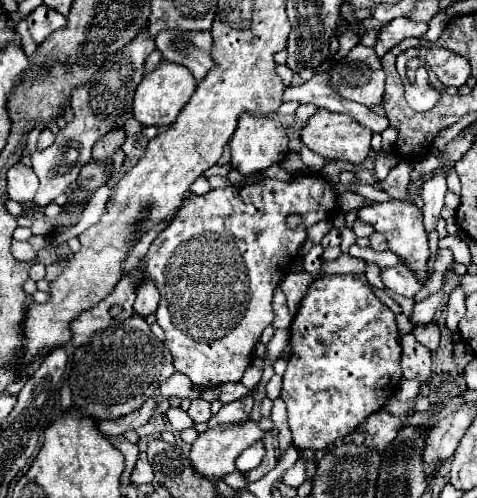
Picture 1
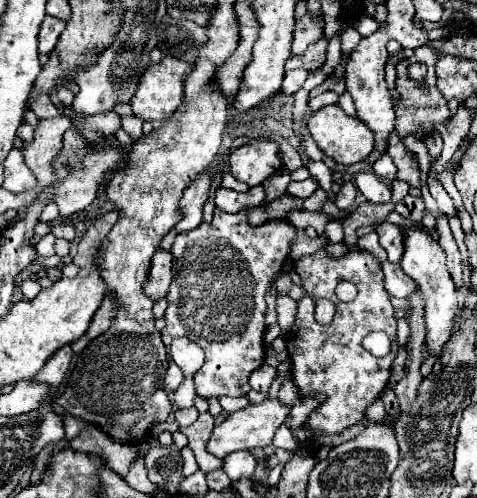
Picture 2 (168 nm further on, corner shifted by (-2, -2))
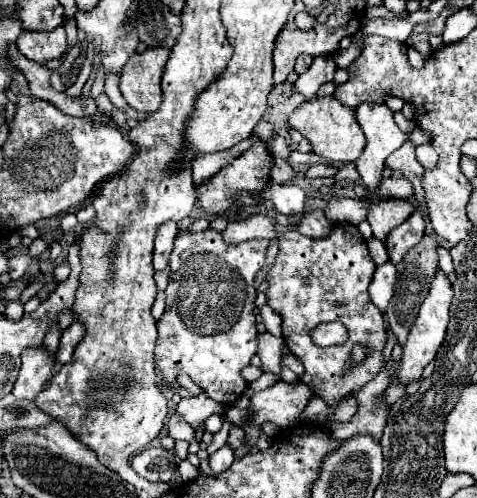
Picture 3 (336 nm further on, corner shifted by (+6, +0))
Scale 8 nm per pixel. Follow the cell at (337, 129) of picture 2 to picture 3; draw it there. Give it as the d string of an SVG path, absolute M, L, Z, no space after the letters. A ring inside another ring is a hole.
M314 97L304 101L288 115L288 125L300 131L312 145L312 151L328 161L350 163L360 157L364 151L364 133L360 133L360 125L356 121L356 109L342 105L336 97Z

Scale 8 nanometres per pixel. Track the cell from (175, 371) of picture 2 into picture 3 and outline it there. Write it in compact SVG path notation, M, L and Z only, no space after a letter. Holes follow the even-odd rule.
M206 229L202 233L180 231L170 257L170 281L166 287L166 311L158 321L158 341L155 347L155 361L164 373L166 381L174 381L178 369L186 371L190 379L214 401L230 407L234 405L244 389L248 387L242 377L242 369L250 365L252 355L258 347L258 331L254 317L254 275L264 265L268 239L250 239L238 245L226 245L222 233Z

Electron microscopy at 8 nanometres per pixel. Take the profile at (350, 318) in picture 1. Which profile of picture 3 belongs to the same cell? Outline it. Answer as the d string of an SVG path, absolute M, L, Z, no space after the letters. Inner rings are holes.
M336 223L330 235L322 239L310 239L300 235L296 229L290 229L278 237L278 245L278 257L266 275L266 303L280 313L284 341L306 367L302 381L312 385L328 405L334 405L372 381L382 367L386 339L384 319L368 297L368 285L376 265L368 255L366 241L358 227L350 223ZM326 321L340 321L346 327L346 343L326 349L312 343L310 331ZM356 343L370 345L372 353L362 365L352 367L348 359Z

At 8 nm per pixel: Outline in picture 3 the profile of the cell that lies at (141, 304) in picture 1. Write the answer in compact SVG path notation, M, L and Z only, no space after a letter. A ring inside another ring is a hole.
M166 221L158 227L156 241L154 241L154 269L160 271L166 267L170 253L174 249L174 239L178 233L178 225L174 221Z

